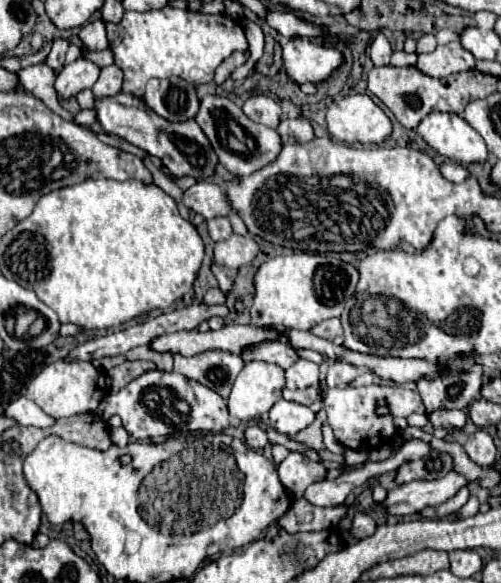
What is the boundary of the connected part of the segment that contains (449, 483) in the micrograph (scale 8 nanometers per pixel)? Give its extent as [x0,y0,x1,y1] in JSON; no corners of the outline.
[384,471,468,515]

